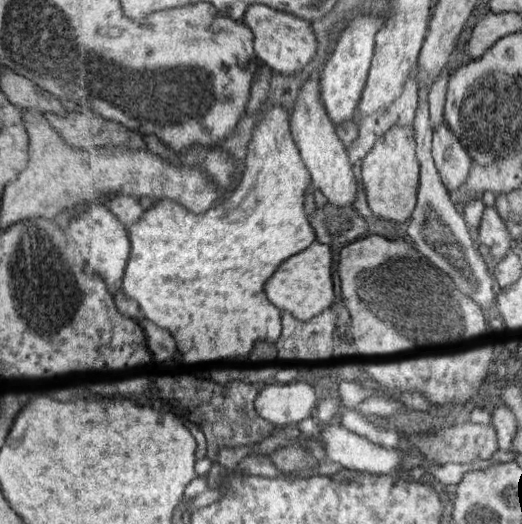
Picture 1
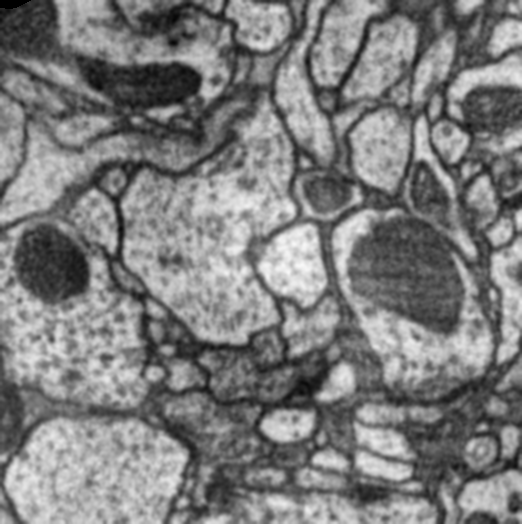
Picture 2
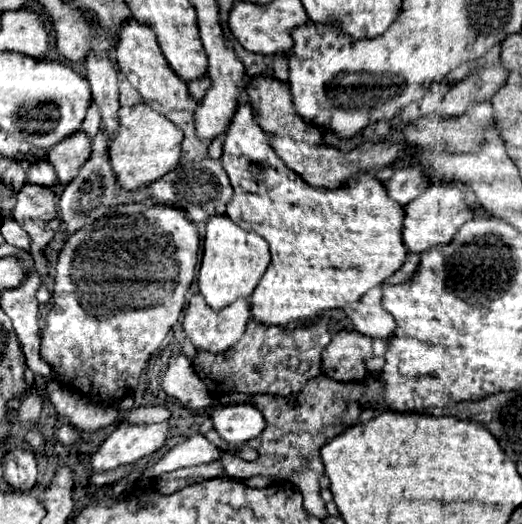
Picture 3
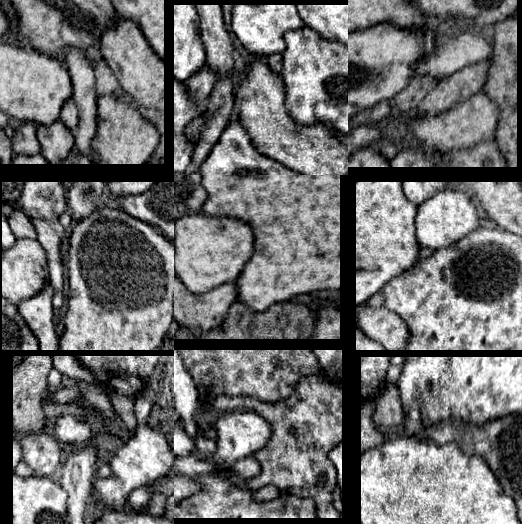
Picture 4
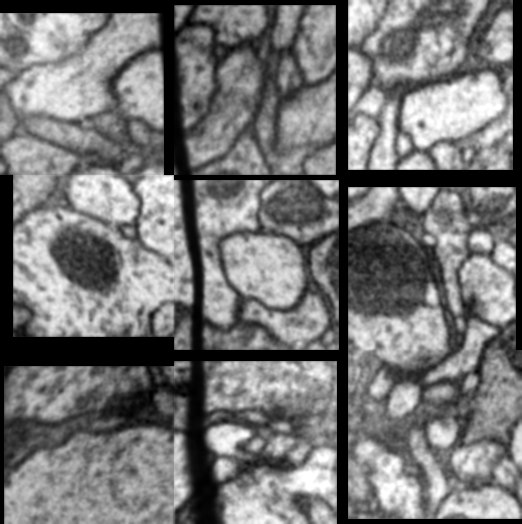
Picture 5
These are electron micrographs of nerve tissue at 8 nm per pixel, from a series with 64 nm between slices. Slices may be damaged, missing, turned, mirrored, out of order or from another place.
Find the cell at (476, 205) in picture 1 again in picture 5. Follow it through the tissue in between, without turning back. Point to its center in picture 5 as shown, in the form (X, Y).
(447, 155)

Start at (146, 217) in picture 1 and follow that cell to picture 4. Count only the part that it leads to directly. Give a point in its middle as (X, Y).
(326, 225)

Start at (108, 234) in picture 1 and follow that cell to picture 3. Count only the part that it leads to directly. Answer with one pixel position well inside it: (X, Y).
(435, 216)

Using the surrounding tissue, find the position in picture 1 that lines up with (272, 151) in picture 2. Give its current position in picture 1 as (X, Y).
(291, 185)

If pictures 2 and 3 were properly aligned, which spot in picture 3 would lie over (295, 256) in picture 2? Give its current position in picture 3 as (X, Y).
(227, 257)

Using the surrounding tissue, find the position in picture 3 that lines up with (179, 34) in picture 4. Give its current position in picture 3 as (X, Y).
(181, 34)

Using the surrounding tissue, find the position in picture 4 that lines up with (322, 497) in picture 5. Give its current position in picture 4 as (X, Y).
(173, 494)

